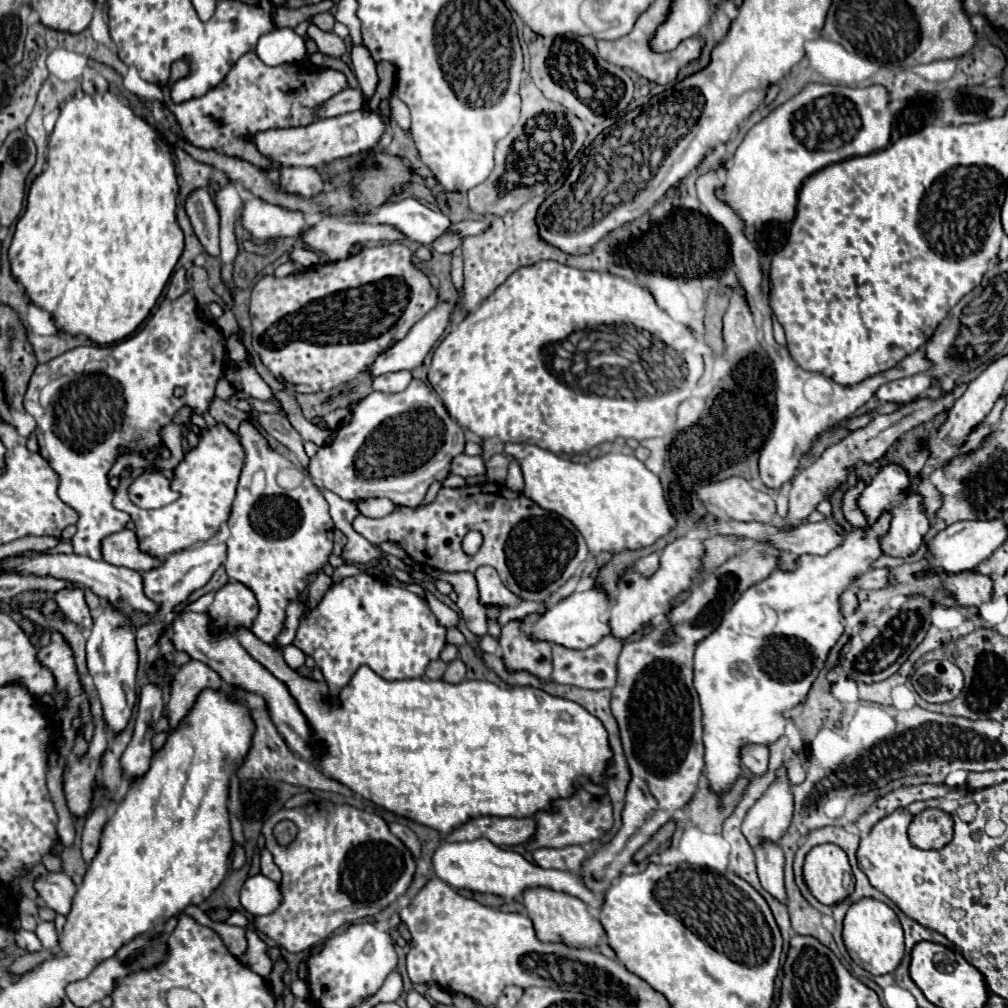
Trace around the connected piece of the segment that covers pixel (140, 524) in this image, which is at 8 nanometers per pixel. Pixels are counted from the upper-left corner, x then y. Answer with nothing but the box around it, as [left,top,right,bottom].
[114,423,244,559]

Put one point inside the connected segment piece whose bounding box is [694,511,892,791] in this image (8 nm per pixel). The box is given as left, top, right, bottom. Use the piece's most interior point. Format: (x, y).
(769, 649)

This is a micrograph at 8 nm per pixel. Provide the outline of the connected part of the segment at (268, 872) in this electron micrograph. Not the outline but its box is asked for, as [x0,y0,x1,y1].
[262,851,280,883]

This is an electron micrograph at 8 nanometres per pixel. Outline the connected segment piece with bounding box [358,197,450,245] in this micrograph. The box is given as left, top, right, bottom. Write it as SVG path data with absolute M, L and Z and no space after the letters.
M412 197L402 201L388 201L376 207L372 215L366 215L358 221L396 225L402 233L406 233L408 241L418 241L422 245L430 245L450 225L446 215L440 211L430 211L426 205Z

